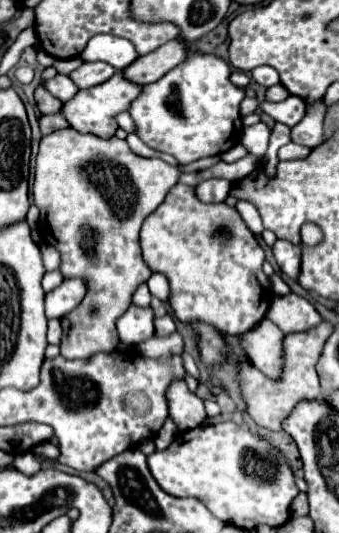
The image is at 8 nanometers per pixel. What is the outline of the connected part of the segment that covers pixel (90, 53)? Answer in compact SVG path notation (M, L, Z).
M95 35L85 51L79 55L83 61L105 61L109 65L113 65L115 69L125 69L129 67L139 53L135 51L133 43L123 39L123 37L115 37L115 35Z

